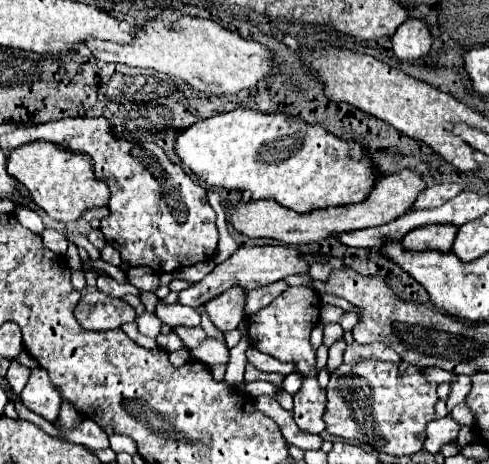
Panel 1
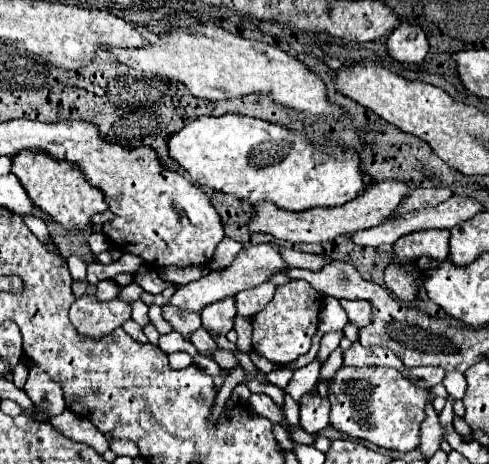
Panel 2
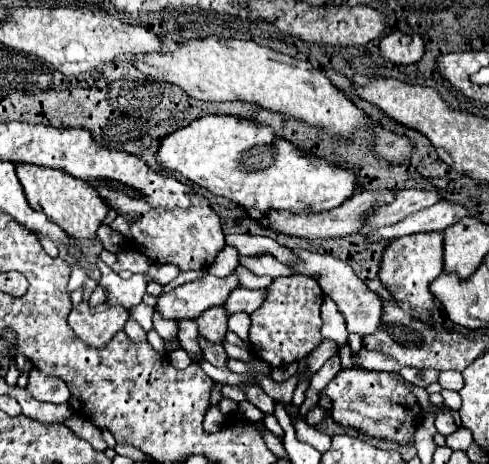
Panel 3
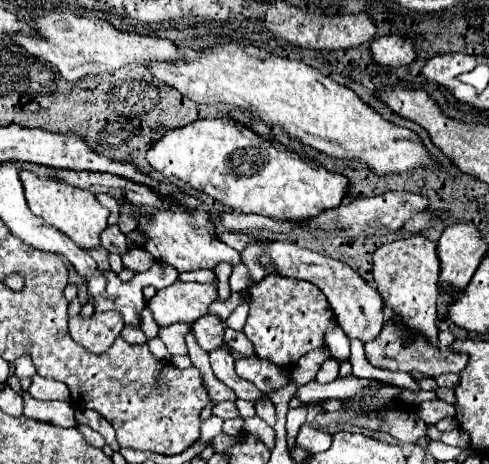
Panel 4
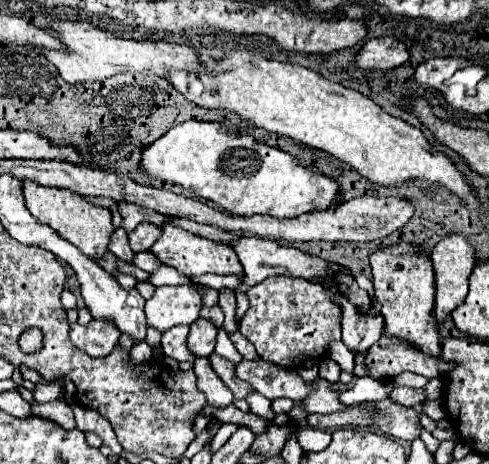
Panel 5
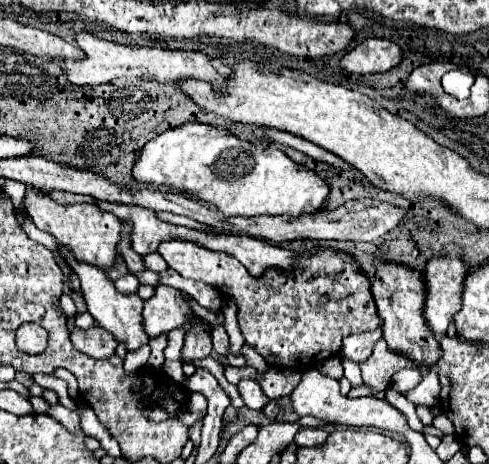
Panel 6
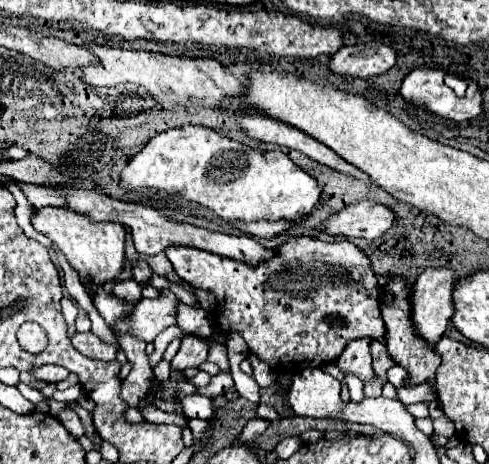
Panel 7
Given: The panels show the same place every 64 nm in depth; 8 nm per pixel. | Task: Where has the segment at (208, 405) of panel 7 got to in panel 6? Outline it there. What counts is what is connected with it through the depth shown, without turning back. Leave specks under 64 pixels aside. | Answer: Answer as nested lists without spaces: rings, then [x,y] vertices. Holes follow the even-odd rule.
[[[190,392],[186,408],[188,408],[188,412],[206,412],[208,402],[206,402],[206,398],[200,392]]]

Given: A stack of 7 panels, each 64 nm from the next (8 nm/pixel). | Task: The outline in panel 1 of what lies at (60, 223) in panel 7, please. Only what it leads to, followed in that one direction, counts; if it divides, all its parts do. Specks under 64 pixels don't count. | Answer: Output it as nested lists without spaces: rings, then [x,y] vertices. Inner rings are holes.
[[[48,142],[24,144],[10,152],[8,172],[28,190],[32,202],[36,202],[48,216],[58,222],[70,224],[82,218],[86,210],[108,206],[108,186],[100,184],[92,172],[92,162],[84,154],[64,152]]]

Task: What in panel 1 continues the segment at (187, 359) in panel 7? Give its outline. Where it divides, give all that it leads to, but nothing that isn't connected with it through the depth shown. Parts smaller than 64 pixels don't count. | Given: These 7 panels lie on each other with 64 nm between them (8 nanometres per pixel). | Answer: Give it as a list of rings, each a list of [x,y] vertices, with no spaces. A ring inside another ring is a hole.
[[[230,288],[222,296],[216,296],[216,300],[210,300],[208,304],[204,304],[208,318],[214,322],[214,326],[220,332],[230,332],[242,322],[244,294],[246,292],[240,292],[240,288]]]

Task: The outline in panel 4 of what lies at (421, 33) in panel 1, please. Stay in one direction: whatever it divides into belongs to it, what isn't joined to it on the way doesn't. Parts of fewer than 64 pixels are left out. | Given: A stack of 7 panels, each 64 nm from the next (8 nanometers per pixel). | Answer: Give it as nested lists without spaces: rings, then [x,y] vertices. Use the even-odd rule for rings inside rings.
[[[380,36],[370,42],[370,54],[372,62],[380,66],[406,66],[416,58],[416,52],[410,42],[398,38],[398,36]]]

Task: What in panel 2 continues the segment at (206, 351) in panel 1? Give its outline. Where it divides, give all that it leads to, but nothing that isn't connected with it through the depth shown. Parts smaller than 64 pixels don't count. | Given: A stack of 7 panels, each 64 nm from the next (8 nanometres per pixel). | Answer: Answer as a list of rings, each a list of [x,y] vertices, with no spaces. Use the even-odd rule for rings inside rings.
[[[218,352],[216,356],[214,356],[214,360],[222,366],[222,368],[226,368],[226,370],[232,370],[232,368],[236,368],[238,366],[238,360],[230,354],[230,352]]]

